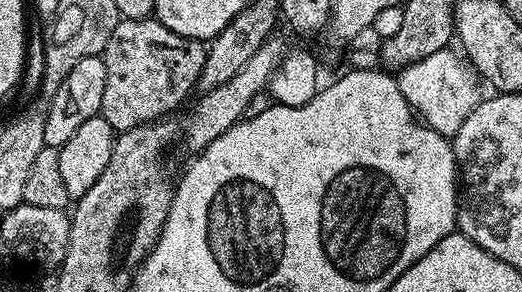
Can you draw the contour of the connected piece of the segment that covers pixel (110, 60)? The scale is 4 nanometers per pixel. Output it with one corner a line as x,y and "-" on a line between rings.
151,17
149,19
119,18
116,29
112,29
112,37
108,37
106,50
101,57
106,66
104,77
104,101
101,116
112,125
115,132
121,133
133,127
145,127
163,117
169,116
190,95
193,87
199,86
198,78
204,69
206,47
197,39
180,37
180,33
172,33
163,23

